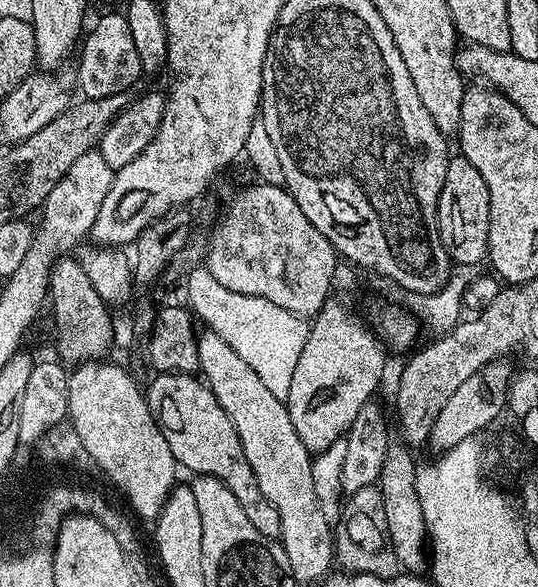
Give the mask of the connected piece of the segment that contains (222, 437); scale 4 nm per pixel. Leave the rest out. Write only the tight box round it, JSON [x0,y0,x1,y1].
[147,373,281,539]

